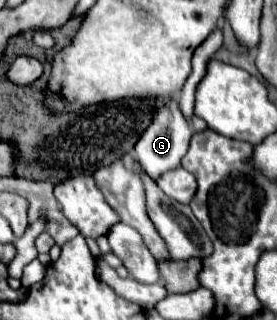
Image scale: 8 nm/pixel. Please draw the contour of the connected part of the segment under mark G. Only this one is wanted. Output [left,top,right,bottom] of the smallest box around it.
[134,99,192,179]

